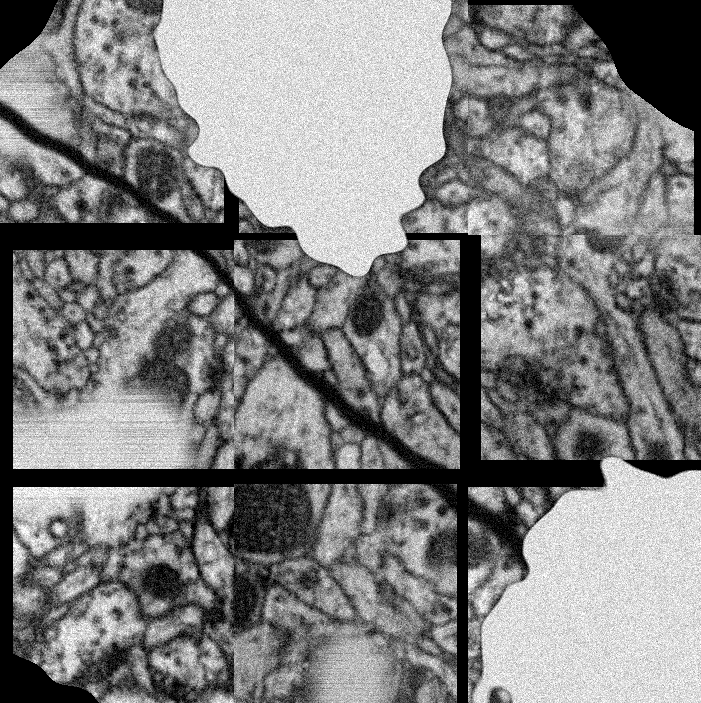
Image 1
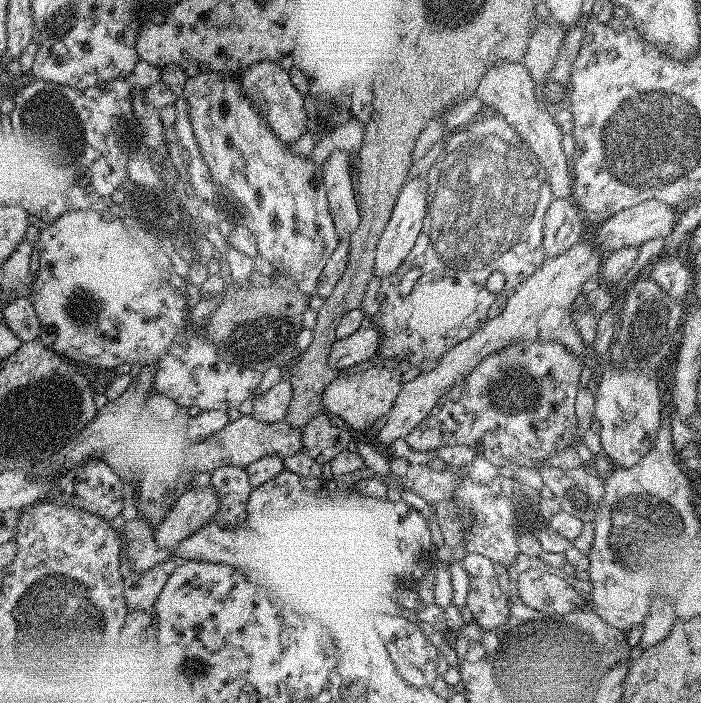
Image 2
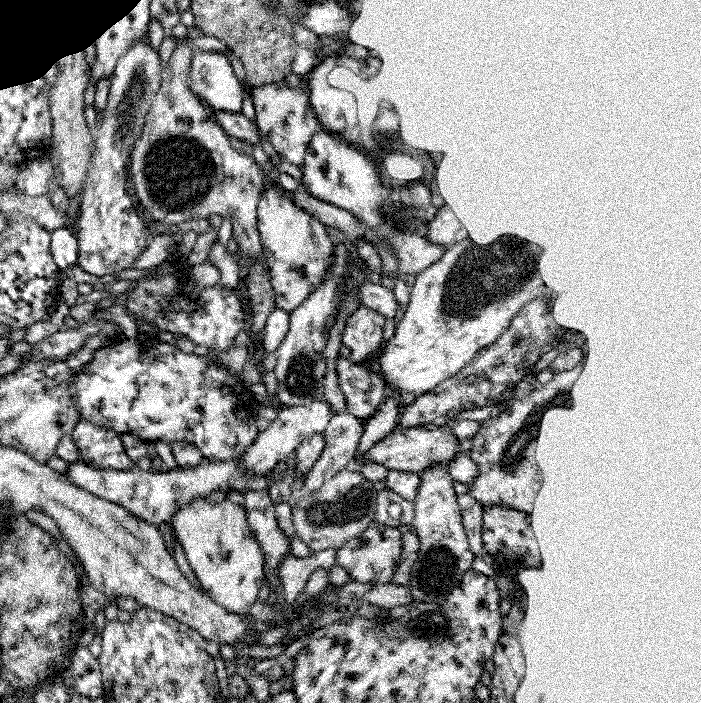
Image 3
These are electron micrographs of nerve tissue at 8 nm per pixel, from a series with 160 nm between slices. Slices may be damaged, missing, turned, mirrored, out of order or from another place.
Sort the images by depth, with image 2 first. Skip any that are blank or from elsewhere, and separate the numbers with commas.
2, 3, 1

